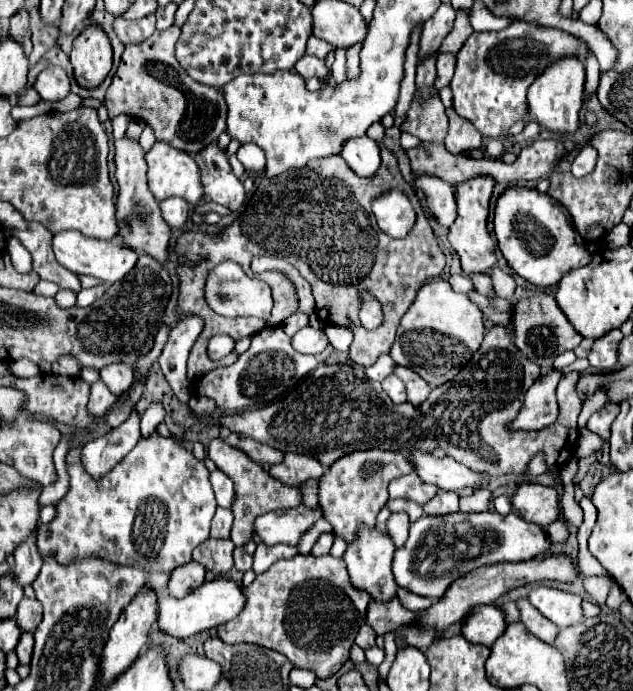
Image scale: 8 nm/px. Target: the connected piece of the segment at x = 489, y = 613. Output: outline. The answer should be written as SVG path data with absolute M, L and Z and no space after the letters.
M481 606L473 608L473 612L465 618L461 636L473 644L491 646L505 632L505 616L497 606Z

